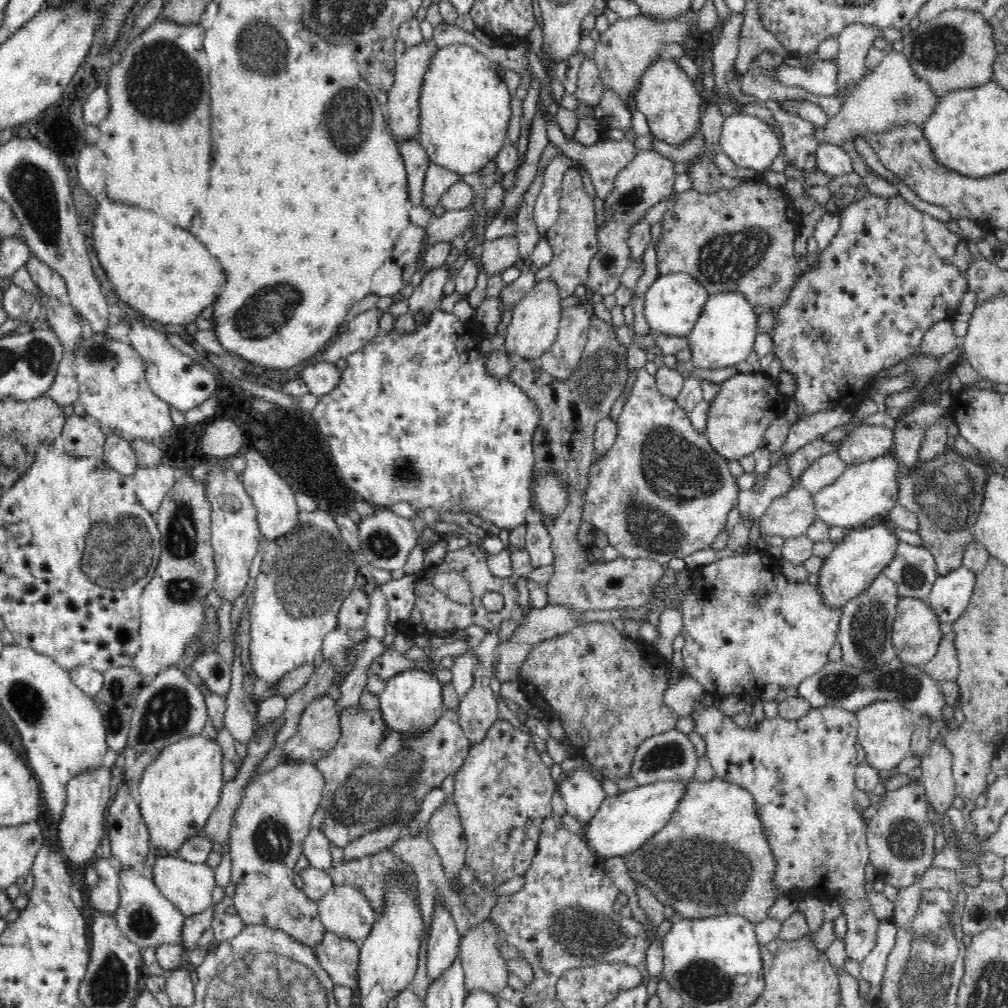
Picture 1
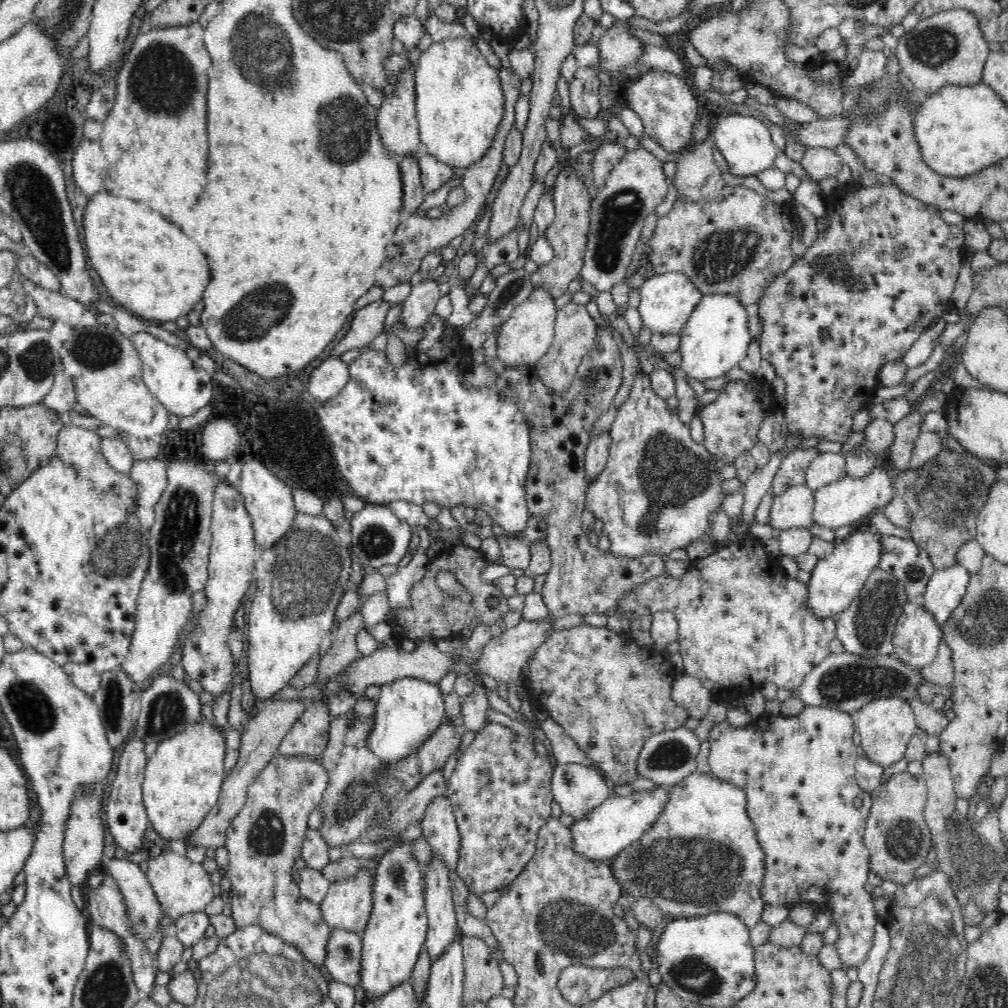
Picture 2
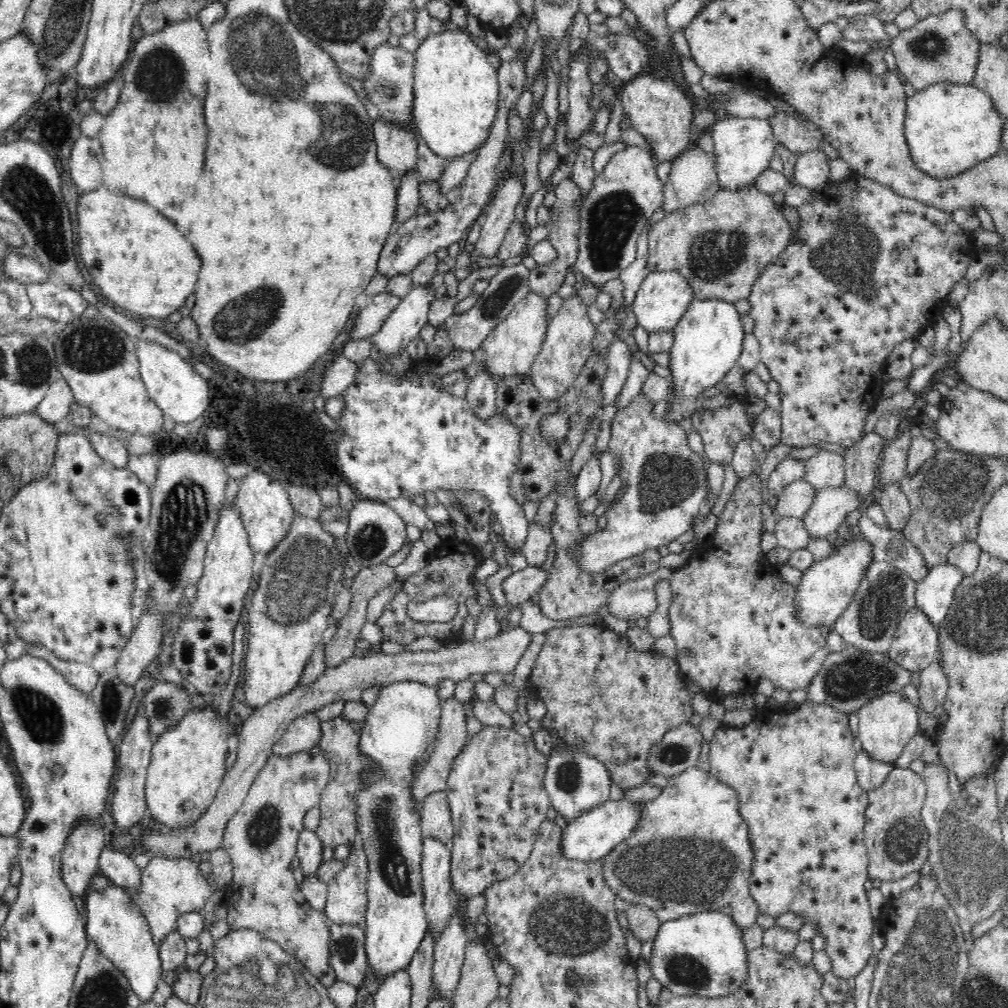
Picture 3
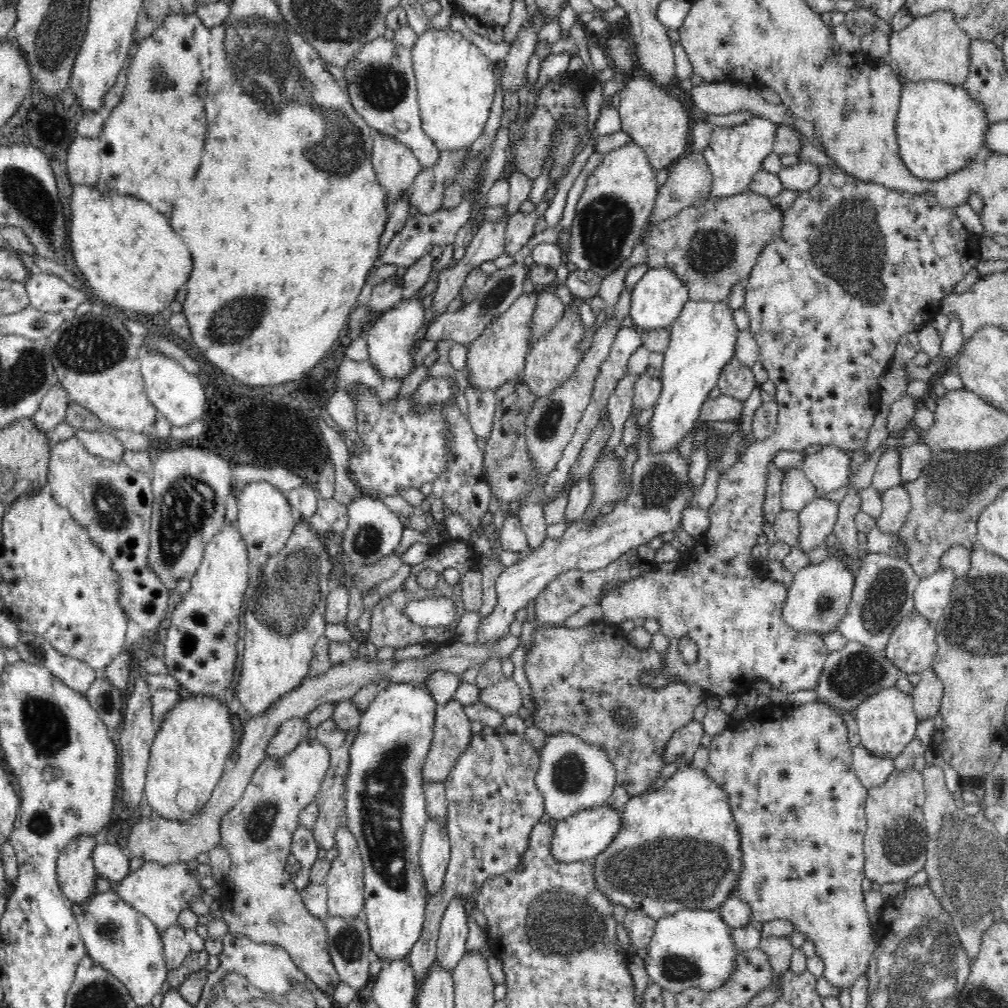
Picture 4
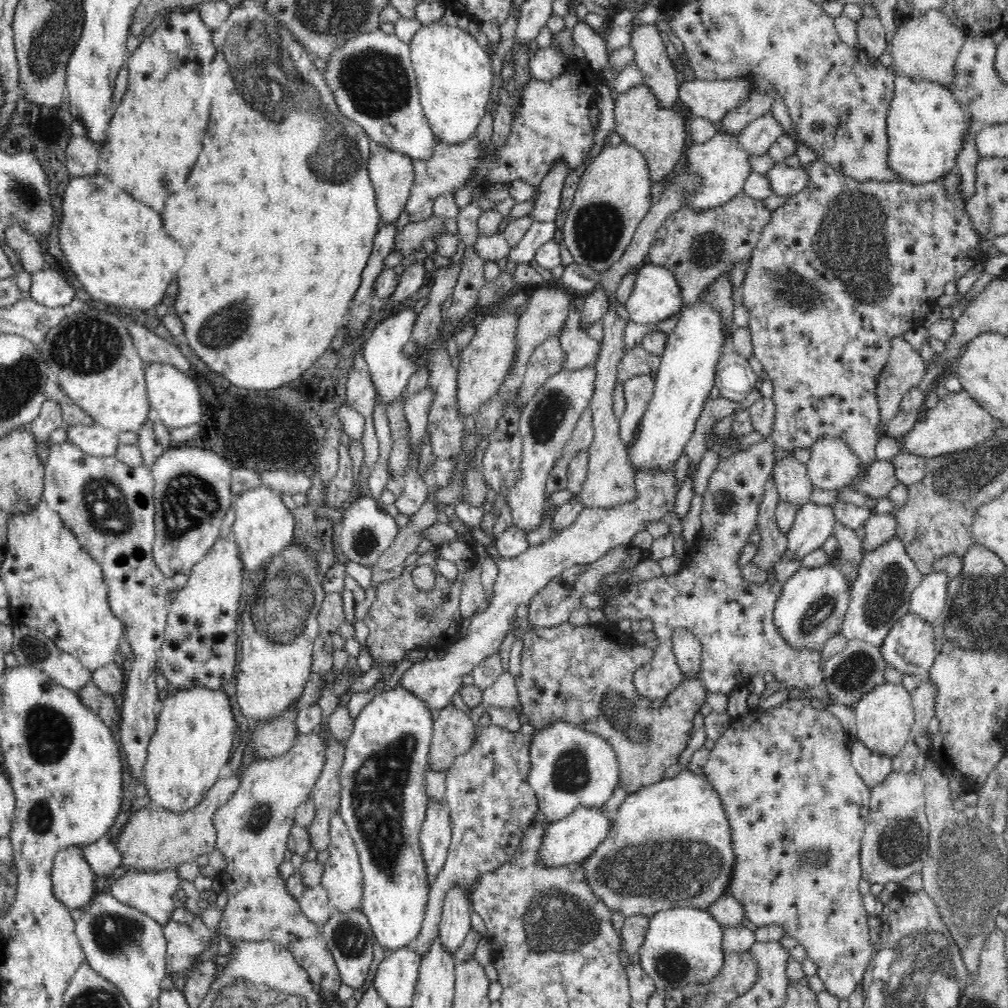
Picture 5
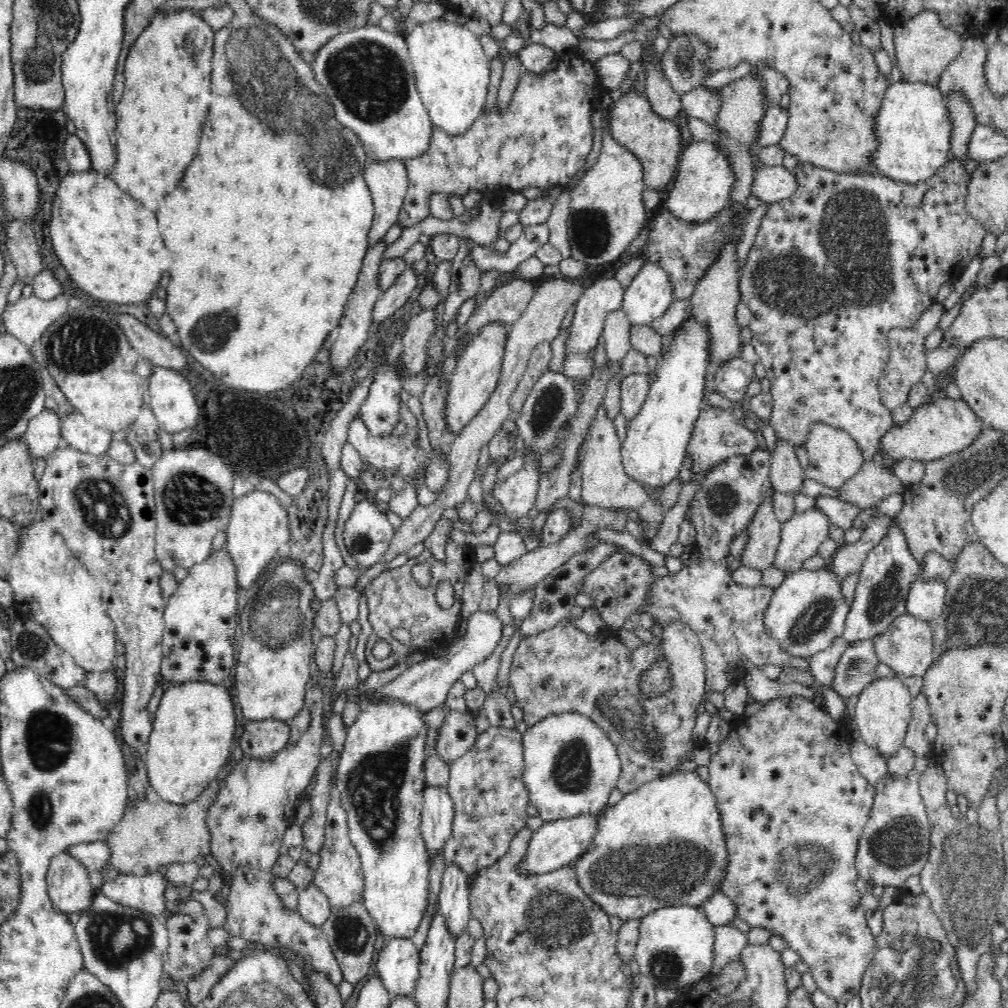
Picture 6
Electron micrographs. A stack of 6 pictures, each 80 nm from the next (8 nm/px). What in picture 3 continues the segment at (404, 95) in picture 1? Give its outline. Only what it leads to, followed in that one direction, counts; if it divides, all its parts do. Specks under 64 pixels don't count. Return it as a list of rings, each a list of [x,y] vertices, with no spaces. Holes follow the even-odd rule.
[[[381,120],[374,122],[373,130],[378,163],[392,171],[394,182],[398,183],[404,173],[416,171],[418,143],[415,142],[415,132],[391,127]]]

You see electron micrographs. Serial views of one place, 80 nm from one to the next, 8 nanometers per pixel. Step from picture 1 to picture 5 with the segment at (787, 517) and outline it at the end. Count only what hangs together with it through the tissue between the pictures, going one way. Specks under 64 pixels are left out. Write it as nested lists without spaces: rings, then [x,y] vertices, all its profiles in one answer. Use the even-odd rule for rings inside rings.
[[[792,454],[774,464],[772,478],[780,500],[796,506],[796,509],[810,502],[813,484],[807,476],[805,464]]]

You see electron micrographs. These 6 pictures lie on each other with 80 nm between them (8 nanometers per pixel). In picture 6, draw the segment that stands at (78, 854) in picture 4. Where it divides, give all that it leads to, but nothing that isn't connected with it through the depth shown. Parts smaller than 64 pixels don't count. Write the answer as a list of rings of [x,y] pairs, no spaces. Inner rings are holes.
[[[68,851],[51,858],[46,870],[46,892],[55,910],[80,913],[92,904],[97,891],[92,888],[88,873]]]

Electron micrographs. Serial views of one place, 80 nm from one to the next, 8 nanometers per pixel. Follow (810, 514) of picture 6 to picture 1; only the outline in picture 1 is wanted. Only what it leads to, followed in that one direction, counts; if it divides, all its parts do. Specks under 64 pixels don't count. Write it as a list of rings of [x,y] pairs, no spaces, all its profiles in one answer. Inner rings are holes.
[[[892,452],[868,462],[847,465],[845,472],[834,484],[812,495],[816,519],[826,522],[829,527],[841,526],[847,531],[873,523],[877,515],[887,514],[897,504],[900,467]]]

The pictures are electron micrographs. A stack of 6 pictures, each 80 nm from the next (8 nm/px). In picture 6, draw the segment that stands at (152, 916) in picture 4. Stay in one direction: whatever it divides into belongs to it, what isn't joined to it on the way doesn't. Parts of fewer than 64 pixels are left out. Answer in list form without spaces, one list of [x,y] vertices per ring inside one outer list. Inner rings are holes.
[[[160,872],[144,874],[144,876],[120,873],[113,881],[104,881],[97,892],[101,892],[103,895],[110,898],[110,900],[122,906],[137,908],[140,911],[150,913],[163,919],[164,912],[166,912],[166,899],[164,899],[164,894],[168,886],[168,881],[164,879],[164,875]]]

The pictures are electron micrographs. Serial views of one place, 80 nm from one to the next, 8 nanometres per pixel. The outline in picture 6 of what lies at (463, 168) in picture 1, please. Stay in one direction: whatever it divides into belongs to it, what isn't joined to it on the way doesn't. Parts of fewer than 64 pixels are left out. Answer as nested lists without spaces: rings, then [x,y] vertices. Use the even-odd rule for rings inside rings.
[[[444,18],[414,25],[405,41],[409,51],[409,58],[414,70],[416,88],[421,101],[426,107],[429,119],[433,126],[445,130],[448,134],[466,133],[474,125],[482,108],[485,107],[488,84],[490,84],[490,65],[488,57],[476,37],[466,25],[461,26],[456,22],[446,22]]]

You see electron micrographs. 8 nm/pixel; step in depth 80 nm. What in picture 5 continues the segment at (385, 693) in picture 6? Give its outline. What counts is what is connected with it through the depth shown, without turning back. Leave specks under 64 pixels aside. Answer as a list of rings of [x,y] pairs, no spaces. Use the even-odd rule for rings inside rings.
[[[635,472],[635,476],[638,498],[628,504],[612,507],[612,518],[608,518],[606,510],[606,524],[570,524],[545,542],[529,547],[523,554],[511,559],[502,558],[495,546],[485,546],[487,554],[499,568],[491,604],[482,613],[472,616],[472,623],[465,637],[461,637],[442,653],[433,653],[429,658],[405,666],[391,685],[398,684],[402,689],[424,699],[432,712],[448,706],[454,692],[463,686],[462,678],[470,674],[487,656],[499,650],[517,609],[521,605],[529,605],[532,598],[554,576],[558,576],[570,566],[592,564],[607,556],[609,551],[633,545],[634,536],[647,530],[646,522],[664,522],[666,516],[675,510],[677,495],[681,490],[676,486],[675,472]]]

